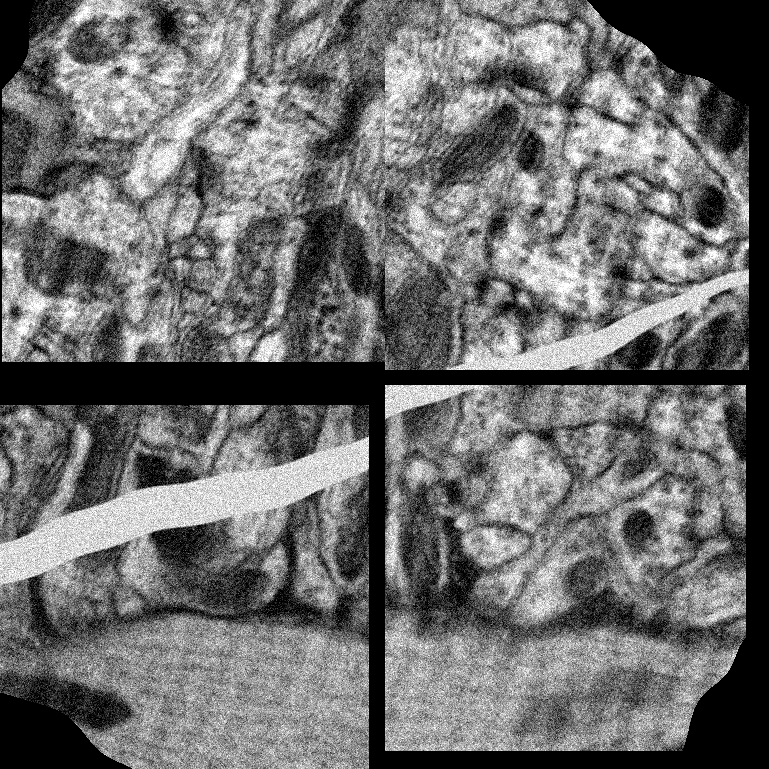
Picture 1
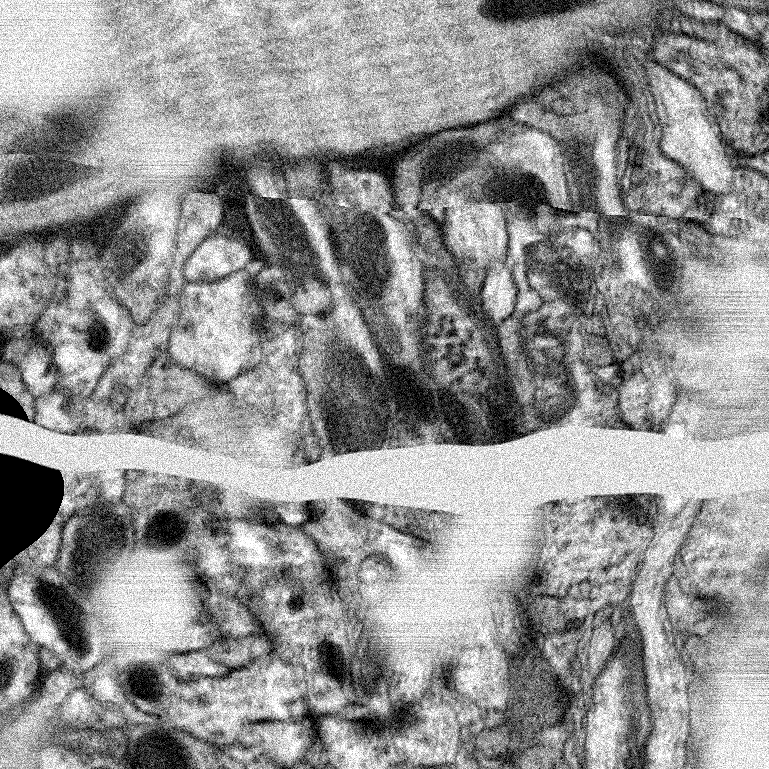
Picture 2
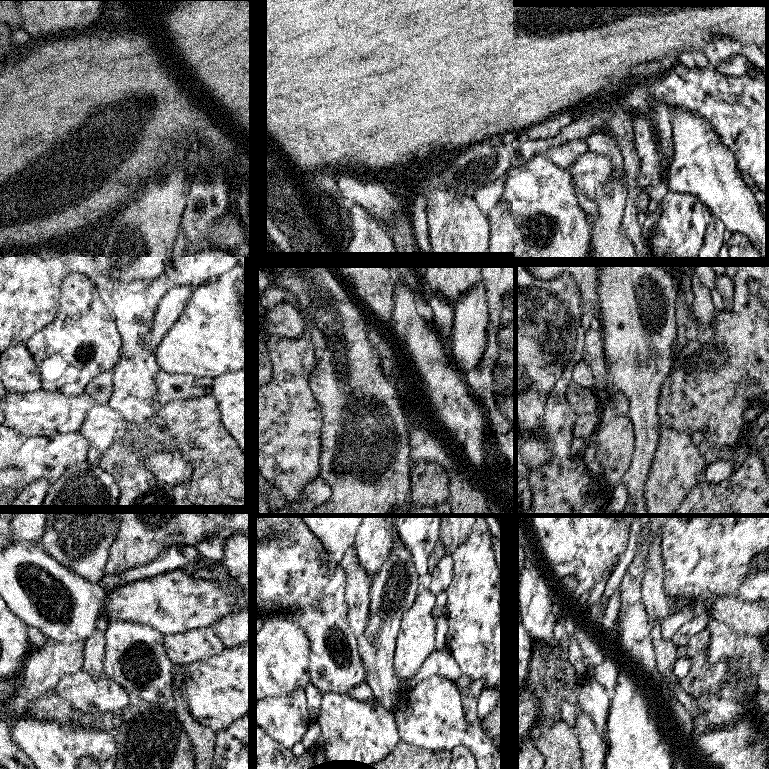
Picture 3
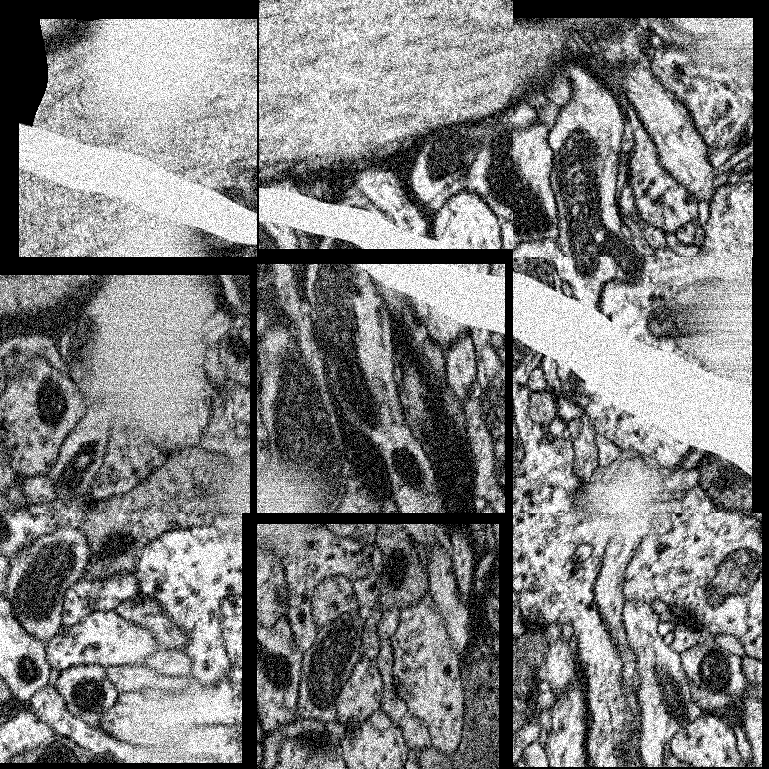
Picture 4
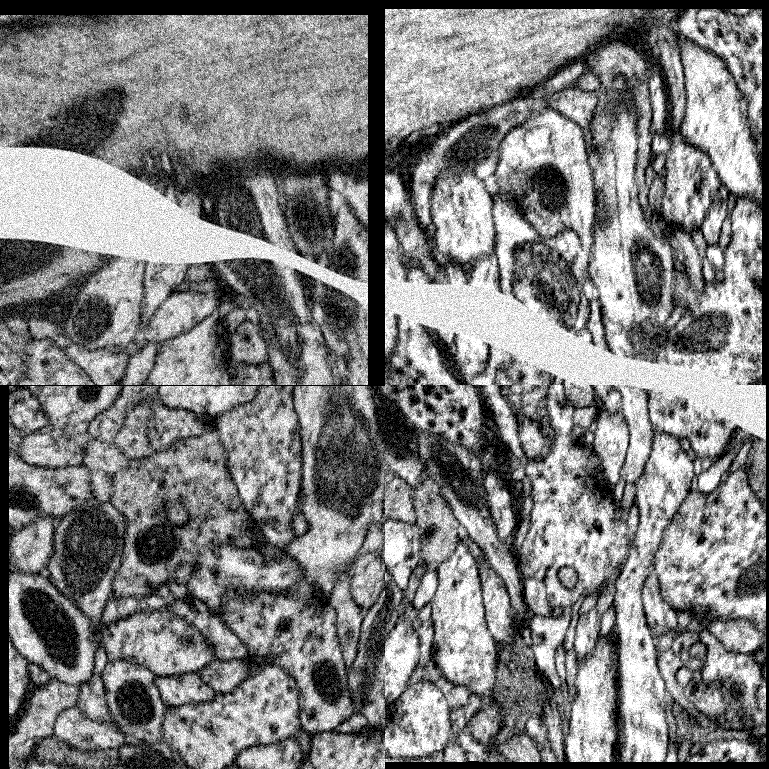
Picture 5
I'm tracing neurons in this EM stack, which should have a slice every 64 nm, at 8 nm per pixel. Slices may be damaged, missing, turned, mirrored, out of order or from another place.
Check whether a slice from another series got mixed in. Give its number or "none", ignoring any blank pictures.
none

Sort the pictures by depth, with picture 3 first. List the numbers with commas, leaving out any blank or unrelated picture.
3, 5, 2, 1, 4

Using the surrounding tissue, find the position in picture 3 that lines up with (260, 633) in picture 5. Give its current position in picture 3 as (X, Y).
(263, 589)

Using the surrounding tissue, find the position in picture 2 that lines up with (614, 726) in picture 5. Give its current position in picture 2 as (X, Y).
(639, 716)

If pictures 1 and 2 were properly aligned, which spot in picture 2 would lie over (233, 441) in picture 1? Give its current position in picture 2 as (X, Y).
(496, 258)

